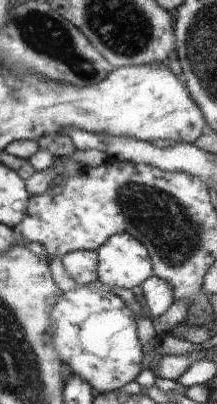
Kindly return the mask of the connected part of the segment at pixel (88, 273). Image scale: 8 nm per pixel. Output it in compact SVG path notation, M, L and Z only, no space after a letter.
M73 250L67 252L62 258L65 272L77 282L78 285L91 284L97 280L98 266L97 251Z

